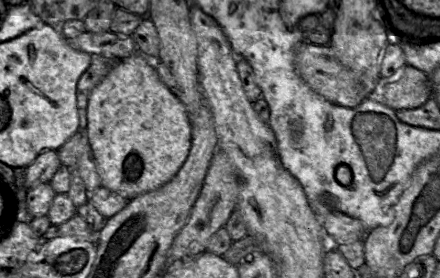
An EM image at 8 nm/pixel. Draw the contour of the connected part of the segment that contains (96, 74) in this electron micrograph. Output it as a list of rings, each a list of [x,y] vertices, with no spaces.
[[[91,55],[92,60],[87,70],[80,76],[77,83],[77,109],[79,130],[87,128],[87,111],[89,96],[93,89],[117,66],[121,59]]]

